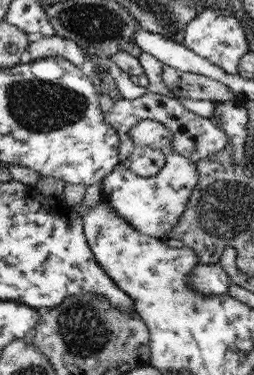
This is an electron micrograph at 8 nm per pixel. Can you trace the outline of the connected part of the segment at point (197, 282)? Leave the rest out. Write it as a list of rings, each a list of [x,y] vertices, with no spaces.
[[[198,264],[189,276],[192,287],[201,294],[225,294],[233,283],[219,264]]]

